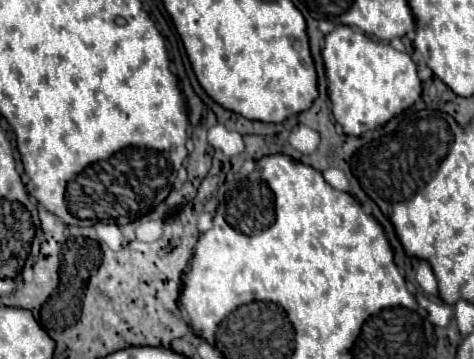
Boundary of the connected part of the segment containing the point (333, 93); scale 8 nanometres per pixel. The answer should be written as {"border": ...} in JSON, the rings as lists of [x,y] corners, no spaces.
{"border":[[[338,25],[324,41],[322,61],[332,115],[346,135],[362,135],[368,129],[376,129],[418,101],[422,85],[416,75],[416,63],[408,53],[396,51],[388,43],[368,39],[348,25]]]}

